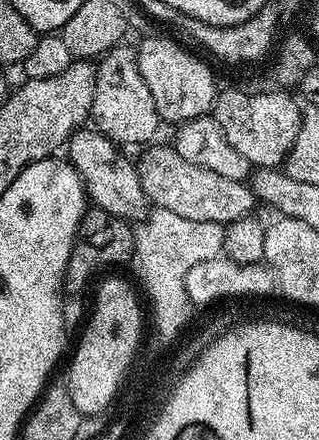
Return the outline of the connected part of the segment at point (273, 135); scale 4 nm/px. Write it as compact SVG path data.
M241 87L229 89L226 93L225 90L218 92L215 102L215 116L219 127L223 131L227 143L231 143L231 147L235 147L235 151L239 151L239 155L243 155L243 159L247 159L250 166L262 169L280 166L293 149L295 139L301 130L303 109L302 106L297 106L289 96L290 94L285 91L275 94L249 95Z

